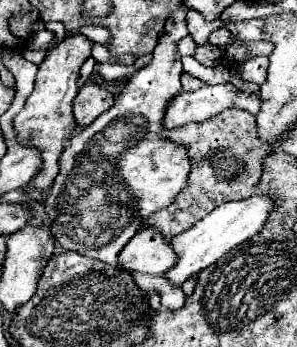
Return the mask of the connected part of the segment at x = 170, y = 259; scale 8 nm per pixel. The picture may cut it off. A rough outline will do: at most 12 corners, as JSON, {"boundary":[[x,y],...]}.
{"boundary":[[150,227],[118,255],[126,269],[160,277],[176,263],[168,239]]}

